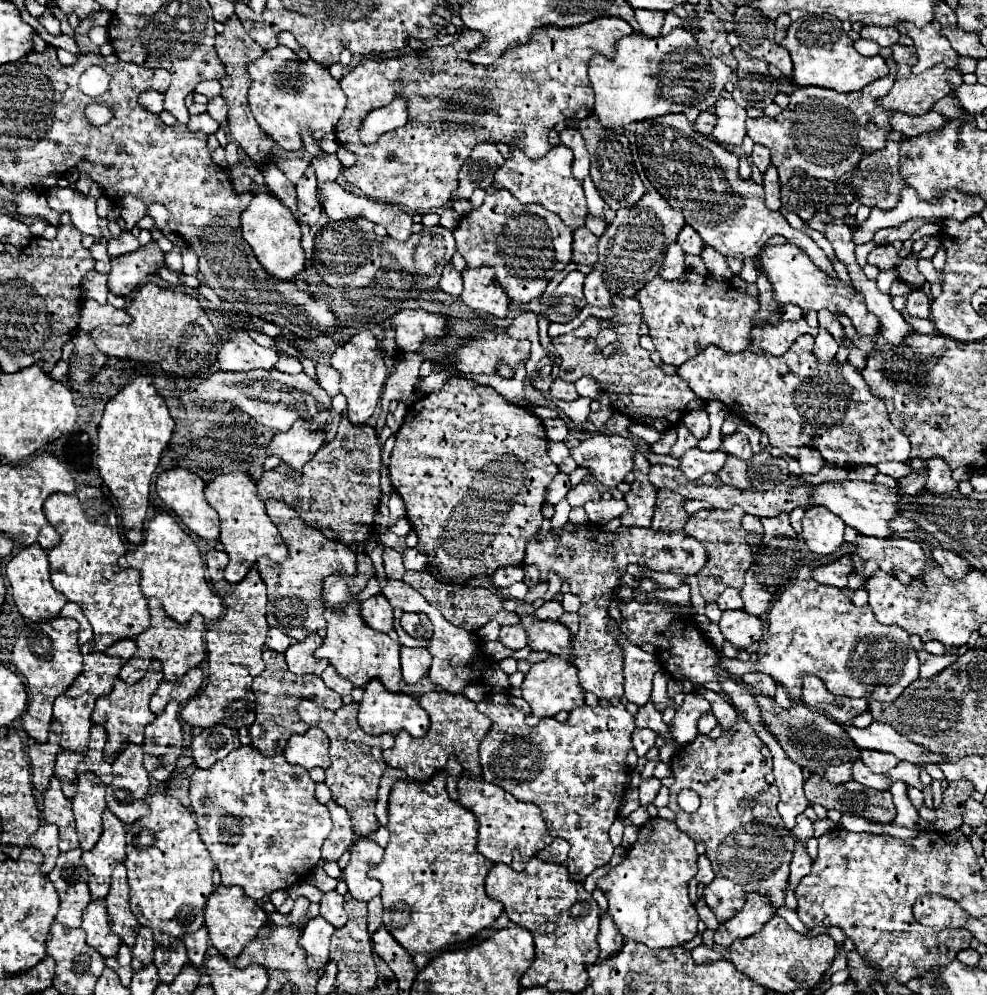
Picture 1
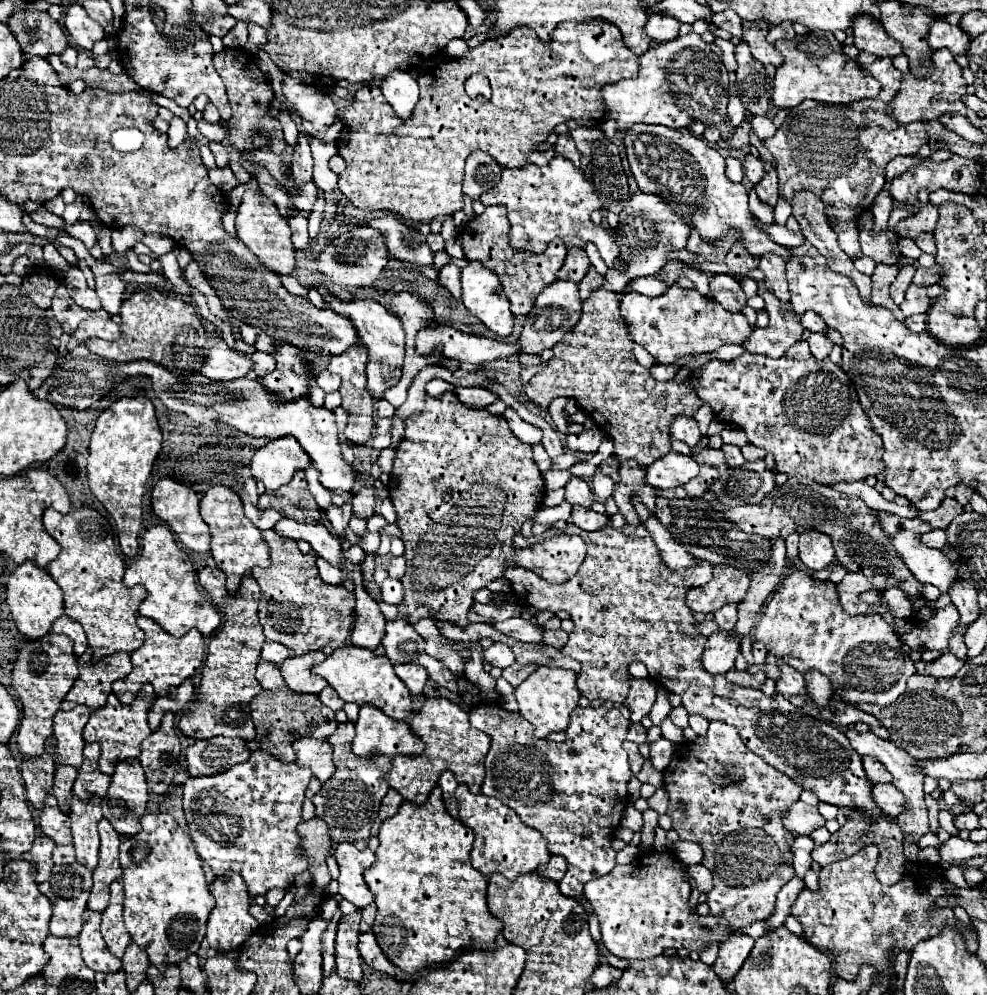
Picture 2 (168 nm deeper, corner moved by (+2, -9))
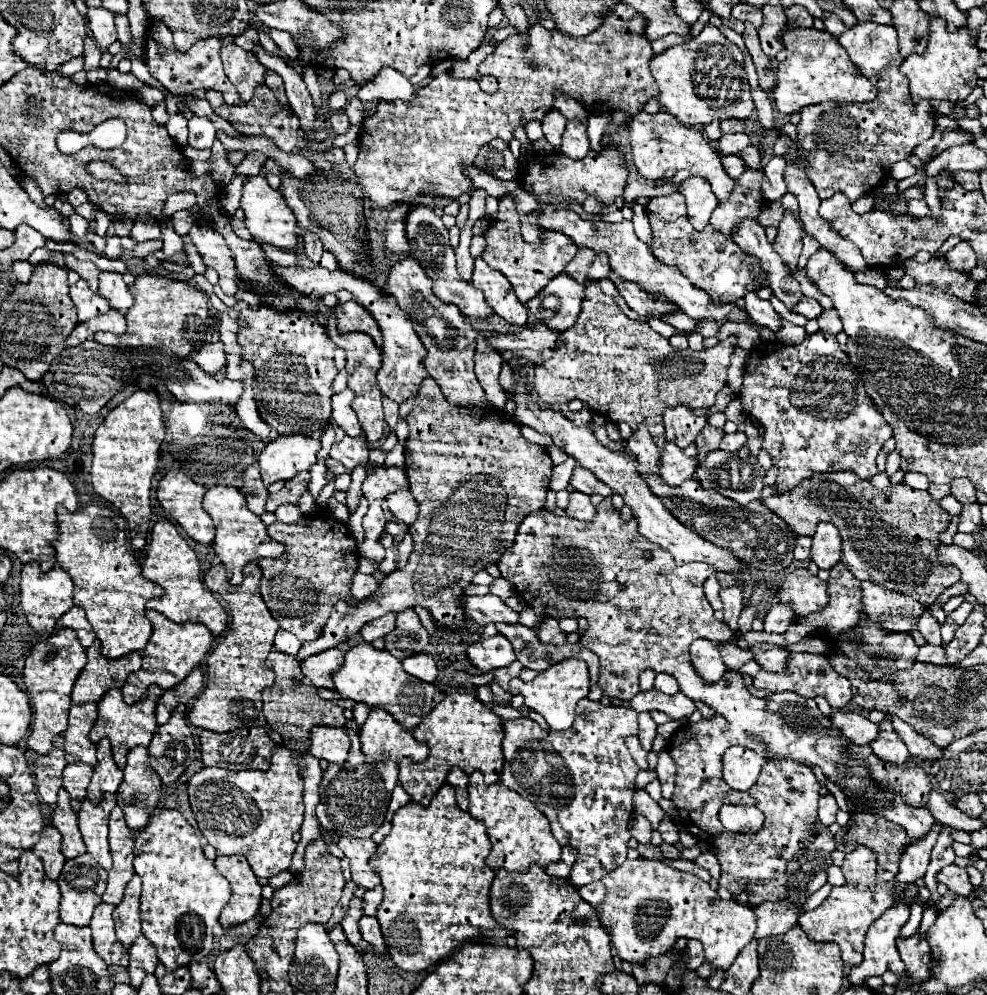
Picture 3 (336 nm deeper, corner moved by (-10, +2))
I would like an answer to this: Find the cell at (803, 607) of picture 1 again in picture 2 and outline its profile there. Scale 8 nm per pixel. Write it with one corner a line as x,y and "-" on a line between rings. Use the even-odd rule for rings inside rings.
796,570
786,576
768,598
762,618
754,630
756,640
768,640
766,676
778,680
778,662
782,660
798,672
816,668
832,680
838,696
846,702
870,702
886,706
904,690
908,678
916,672
914,662
902,650
902,642
880,614
850,616
838,602
832,582
812,580

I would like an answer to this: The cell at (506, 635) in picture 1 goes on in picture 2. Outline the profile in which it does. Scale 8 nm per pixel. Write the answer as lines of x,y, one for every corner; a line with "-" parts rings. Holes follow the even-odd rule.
492,644
488,650
484,650
482,654
484,662
488,662
490,666
498,666
498,668
508,668
514,662
514,654
506,644

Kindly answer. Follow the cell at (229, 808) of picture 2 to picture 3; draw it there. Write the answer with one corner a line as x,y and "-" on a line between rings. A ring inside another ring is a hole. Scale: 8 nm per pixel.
276,745
270,759
272,767
268,771
248,769
248,771
228,771
220,767
204,767
188,781
188,795
194,817
206,841
218,851
218,855
244,855
256,877
274,877
282,871
290,869
292,855
296,851
296,843
292,839
294,833
300,831
304,819
304,767
298,765
296,753
284,745

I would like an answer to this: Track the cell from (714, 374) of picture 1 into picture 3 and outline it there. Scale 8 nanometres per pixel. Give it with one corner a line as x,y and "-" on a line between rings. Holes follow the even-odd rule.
822,331
806,335
800,345
786,345
780,341
758,343
750,351
738,399
742,401
746,415
764,429
762,449
772,455
774,465
778,467
778,479
774,483
778,493
790,491
814,471
854,471
860,479
872,479
878,473
876,455
884,441
892,437
892,427
884,421
882,413
868,397
848,355
840,349
834,335
826,335

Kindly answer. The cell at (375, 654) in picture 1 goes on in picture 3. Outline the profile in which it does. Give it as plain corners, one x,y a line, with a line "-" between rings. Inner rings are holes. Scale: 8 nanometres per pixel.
358,643
346,651
344,663
334,671
334,687
340,695
346,695
348,699
386,709
408,729
414,729
434,705
434,685
414,679
402,669
400,659
384,649
374,649
370,643

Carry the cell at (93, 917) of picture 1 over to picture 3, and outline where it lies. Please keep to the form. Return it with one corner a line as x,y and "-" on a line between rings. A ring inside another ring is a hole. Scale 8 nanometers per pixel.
100,903
92,915
90,929
92,929
92,941
94,951
106,961
106,965
122,965
128,963
128,949
124,949
114,933
114,919
112,919
112,905

